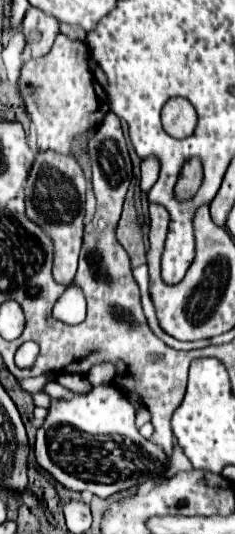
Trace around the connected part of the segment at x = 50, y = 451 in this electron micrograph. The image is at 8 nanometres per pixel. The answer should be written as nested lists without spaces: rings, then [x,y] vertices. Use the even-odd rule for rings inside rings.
[[[99,385],[99,389],[91,391],[89,395],[73,395],[71,399],[53,401],[43,425],[37,431],[35,459],[37,465],[45,469],[63,487],[73,491],[91,491],[93,495],[103,499],[141,485],[139,477],[143,475],[165,477],[167,473],[165,451],[149,439],[141,437],[139,429],[135,427],[135,407],[113,385]]]

